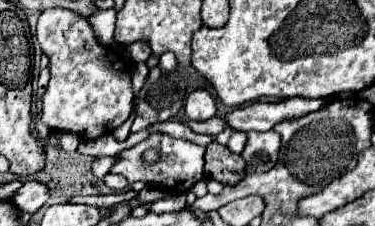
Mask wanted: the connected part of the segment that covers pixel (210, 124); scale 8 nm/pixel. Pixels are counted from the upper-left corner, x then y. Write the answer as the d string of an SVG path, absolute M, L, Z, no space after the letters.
M219 116L209 118L209 120L205 120L205 122L189 122L187 118L183 118L181 124L185 124L187 128L191 128L191 130L197 132L197 134L209 134L209 136L217 136L221 130L227 128L225 120L219 118Z

